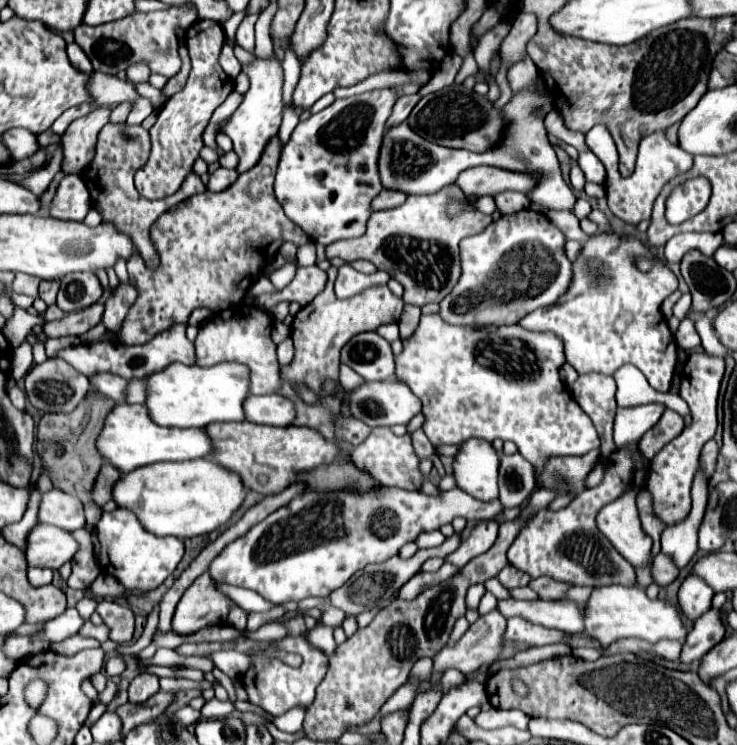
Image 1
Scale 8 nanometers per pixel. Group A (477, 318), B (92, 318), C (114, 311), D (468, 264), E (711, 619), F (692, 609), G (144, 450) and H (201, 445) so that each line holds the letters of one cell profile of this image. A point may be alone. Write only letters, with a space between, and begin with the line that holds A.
A D
B
C
E
F
G H

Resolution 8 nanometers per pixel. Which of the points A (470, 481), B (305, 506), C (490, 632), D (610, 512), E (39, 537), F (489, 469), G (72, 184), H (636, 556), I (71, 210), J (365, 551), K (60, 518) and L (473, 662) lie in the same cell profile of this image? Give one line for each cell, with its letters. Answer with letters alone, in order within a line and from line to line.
A F
B J
C L
D H
E
G I
K

